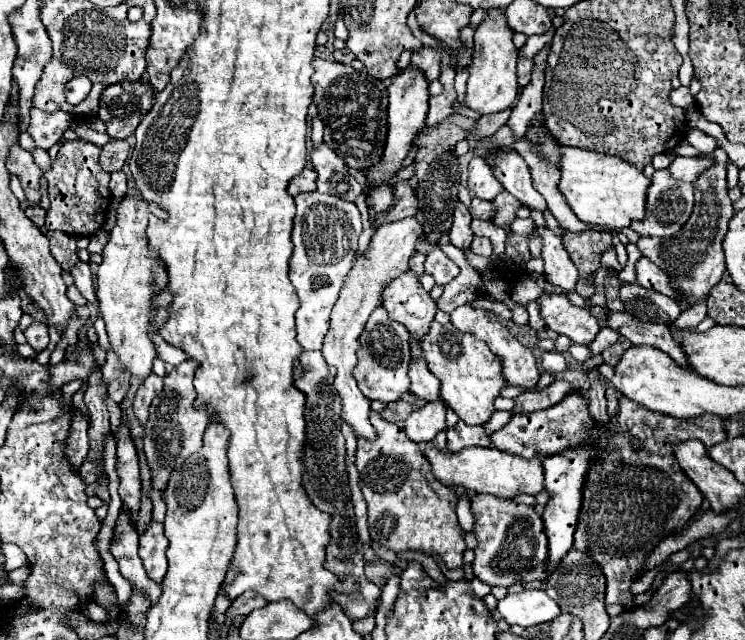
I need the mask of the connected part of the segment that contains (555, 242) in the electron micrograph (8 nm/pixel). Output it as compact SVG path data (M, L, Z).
M535 228L533 234L539 234L543 238L543 260L545 260L545 274L547 282L561 286L565 292L573 292L579 280L579 272L575 264L569 260L567 250L563 248L563 242L559 236L555 236L551 230Z

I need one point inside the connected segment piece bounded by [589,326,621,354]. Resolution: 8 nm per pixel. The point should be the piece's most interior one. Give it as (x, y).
(606, 337)

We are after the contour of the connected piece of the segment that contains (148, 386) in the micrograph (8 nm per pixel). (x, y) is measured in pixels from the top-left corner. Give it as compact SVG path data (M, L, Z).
M151 374L141 384L141 388L137 390L137 396L135 396L135 402L133 402L133 412L135 412L135 416L139 418L141 424L145 424L145 420L147 420L147 408L149 408L151 400L161 392L161 388L163 388L163 378L157 376L157 374Z

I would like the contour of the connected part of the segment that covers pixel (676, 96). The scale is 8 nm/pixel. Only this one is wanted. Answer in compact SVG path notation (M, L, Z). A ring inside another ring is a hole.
M681 86L681 88L677 88L677 90L671 92L671 102L673 104L695 104L689 88L685 88L685 86Z

